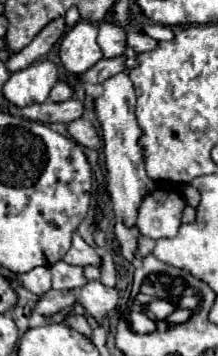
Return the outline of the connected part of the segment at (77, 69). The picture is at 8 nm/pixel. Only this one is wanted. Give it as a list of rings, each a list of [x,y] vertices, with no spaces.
[[[78,22],[66,32],[60,42],[60,60],[72,74],[84,74],[98,60],[102,60],[102,50],[96,42],[96,24]]]

